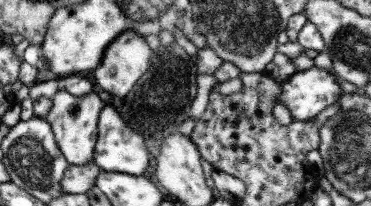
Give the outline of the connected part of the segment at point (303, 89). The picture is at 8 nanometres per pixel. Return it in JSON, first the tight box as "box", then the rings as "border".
{"box":[276,66,343,121],"border":[[[315,66],[295,71],[279,83],[281,92],[276,104],[285,106],[293,121],[307,121],[324,108],[333,106],[343,94],[334,75]]]}

